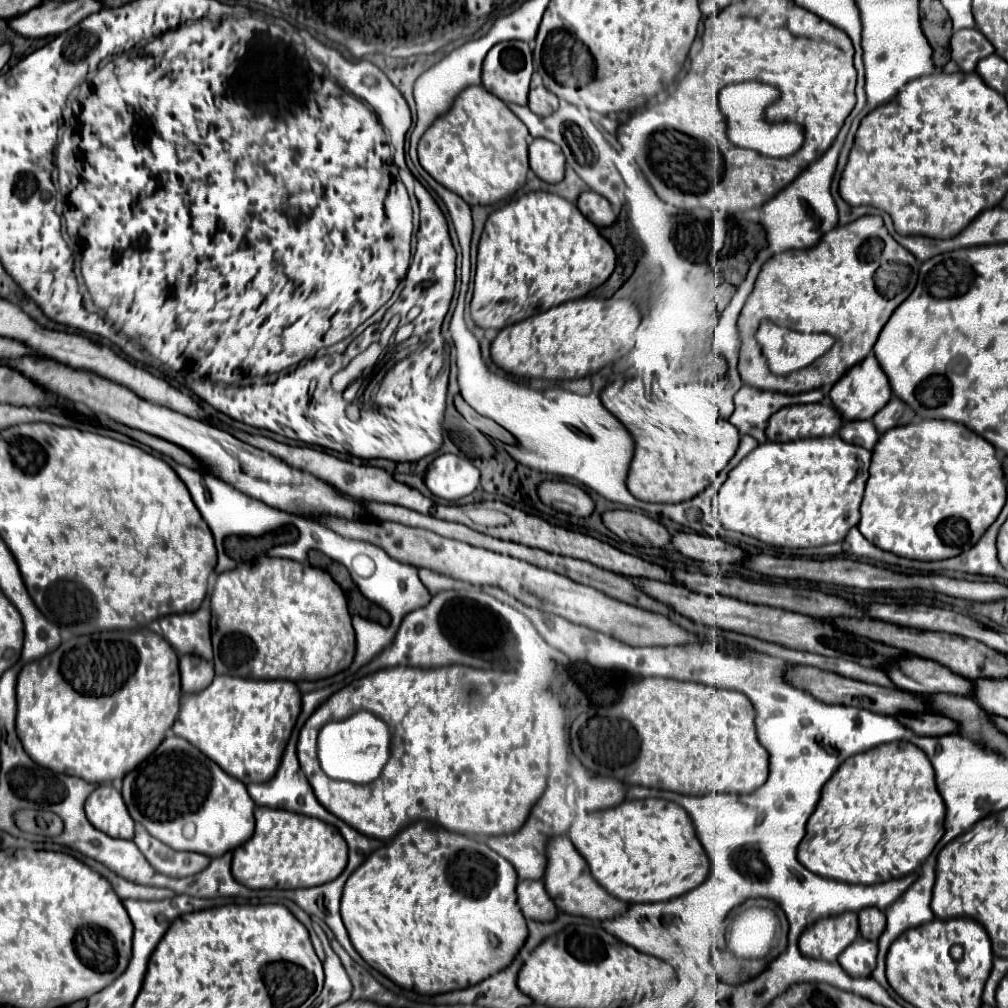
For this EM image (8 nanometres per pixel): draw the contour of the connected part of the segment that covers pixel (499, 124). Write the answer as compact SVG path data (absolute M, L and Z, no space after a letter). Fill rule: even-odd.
M469 86L455 98L451 110L421 136L419 162L439 184L463 196L467 204L493 204L515 194L527 180L527 134L527 126L515 120L503 100L483 86ZM485 172L493 174L483 176Z

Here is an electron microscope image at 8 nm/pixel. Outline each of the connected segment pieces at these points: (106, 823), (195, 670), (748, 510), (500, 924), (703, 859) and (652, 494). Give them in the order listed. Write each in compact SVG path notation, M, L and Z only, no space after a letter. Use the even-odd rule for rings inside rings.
M111 784L97 786L85 802L87 820L111 838L133 838L133 818L129 816L121 792Z
M195 654L179 656L179 672L181 672L181 686L185 694L207 688L207 684L211 684L215 676L213 664L209 664L207 660Z
M837 434L829 436L829 438L803 438L793 440L793 442L765 442L759 444L753 452L749 452L731 472L729 478L725 480L725 484L721 486L719 494L717 494L717 502L719 502L719 520L727 530L735 530L741 532L745 536L757 538L765 544L771 546L785 546L785 548L809 548L809 546L823 546L823 544L833 544L833 542L841 542L847 532L859 524L859 506L861 506L861 498L863 498L867 479L869 477L868 469L871 463L872 452L859 448L855 444L847 444L845 440L841 440Z
M413 822L411 826L401 830L389 844L385 844L383 848L377 848L347 878L345 888L343 888L343 896L341 896L341 918L343 918L343 924L349 932L351 944L355 946L359 956L371 968L375 968L377 972L381 972L383 976L387 976L389 980L393 980L401 988L409 988L409 990L415 990L419 994L441 994L441 992L451 992L451 990L473 986L473 984L485 980L487 976L491 976L491 974L495 974L495 972L499 972L499 970L503 970L505 966L511 964L513 956L519 952L519 948L523 946L523 942L527 938L527 920L517 906L515 884L517 884L515 868L503 856L493 852L485 842L475 840L475 838L465 836L465 834L449 832L435 822ZM491 936L497 938L497 944L491 944Z
M625 800L615 808L577 814L569 838L587 860L593 878L627 904L677 898L697 888L709 874L709 858L695 836L689 814L669 800Z
M641 376L617 378L601 392L603 406L619 418L635 442L635 456L627 474L629 492L643 502L683 502L703 492L711 476L735 456L739 430L721 418L711 402L699 404L691 382L661 392Z

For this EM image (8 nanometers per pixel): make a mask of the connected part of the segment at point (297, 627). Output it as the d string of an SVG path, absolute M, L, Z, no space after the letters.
M259 556L255 564L239 564L231 572L223 572L217 576L213 592L211 592L211 612L217 618L215 630L213 630L213 654L215 654L215 672L217 674L229 674L229 676L239 676L239 678L257 678L257 680L321 680L329 678L353 662L355 656L355 632L351 626L351 616L347 610L347 600L343 590L337 586L337 582L319 568L313 568L309 564L301 564L295 560L285 560L285 558L271 558L271 556Z

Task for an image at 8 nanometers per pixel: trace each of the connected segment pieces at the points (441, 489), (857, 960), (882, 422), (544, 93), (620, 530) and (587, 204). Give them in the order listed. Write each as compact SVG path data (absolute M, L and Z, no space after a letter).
M441 454L429 464L425 484L437 498L459 500L479 486L479 470L467 458Z
M857 936L855 942L841 952L839 964L849 976L869 976L875 968L875 958L877 958L877 942L863 940L861 936Z
M893 396L893 398L885 404L885 408L881 408L881 410L871 418L871 422L875 424L877 432L883 434L883 432L887 432L889 428L895 428L895 426L903 426L903 424L913 422L913 418L915 418L915 412L913 412L907 404L903 404L903 400L899 400L899 398Z
M545 86L533 88L529 92L529 108L539 116L547 116L557 110L557 96L549 92Z
M613 510L613 512L603 514L603 522L621 540L639 544L639 536L643 536L657 548L671 548L673 534L663 524L659 524L657 520L653 520L641 512Z
M583 192L577 200L577 208L591 220L595 226L611 226L615 222L615 212L607 198L595 194L595 192Z

